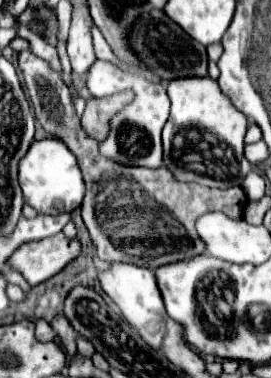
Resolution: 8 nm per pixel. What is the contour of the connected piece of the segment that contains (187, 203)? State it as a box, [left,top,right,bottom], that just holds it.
[18,49,248,271]

